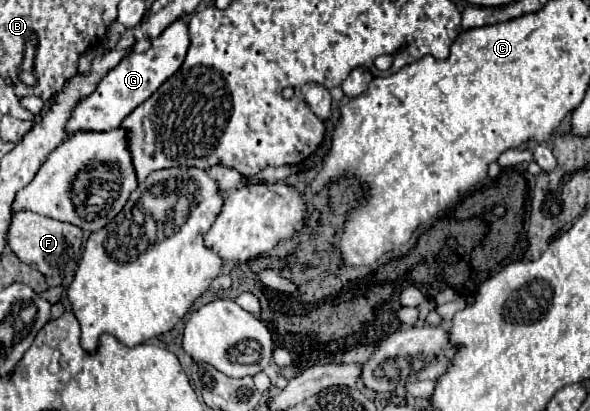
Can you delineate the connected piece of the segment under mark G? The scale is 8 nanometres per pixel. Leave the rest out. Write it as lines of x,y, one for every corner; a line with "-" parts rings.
180,17
172,25
168,25
160,37
152,41
152,47
146,53
130,53
112,71
106,73
106,77
98,83
96,91
80,101
72,111
72,117
66,123
68,135
72,135
76,129
116,129
116,125
120,125
134,107
144,103
168,77
172,77
180,69
188,45
188,25
186,19

